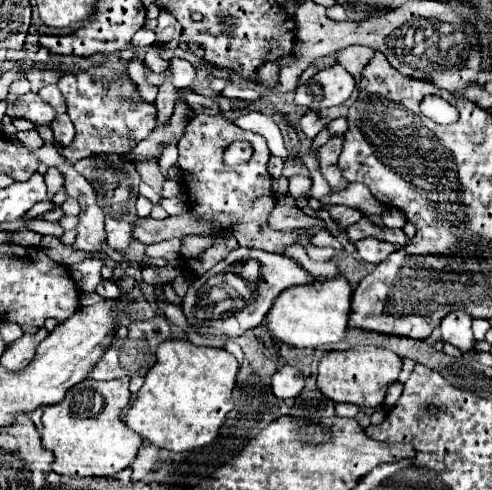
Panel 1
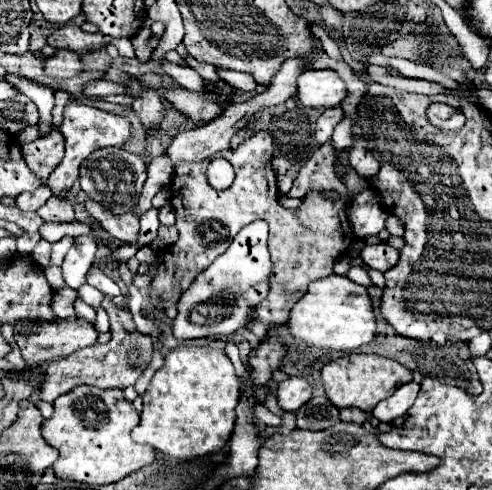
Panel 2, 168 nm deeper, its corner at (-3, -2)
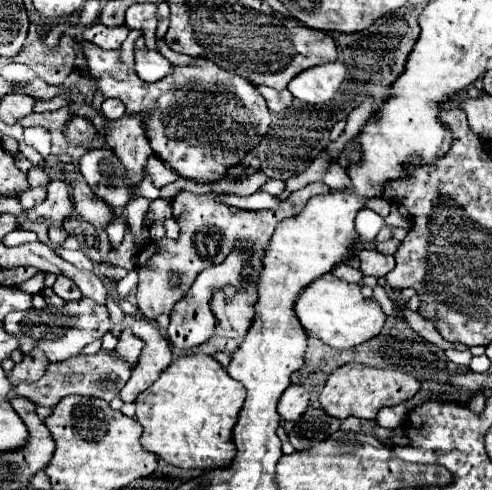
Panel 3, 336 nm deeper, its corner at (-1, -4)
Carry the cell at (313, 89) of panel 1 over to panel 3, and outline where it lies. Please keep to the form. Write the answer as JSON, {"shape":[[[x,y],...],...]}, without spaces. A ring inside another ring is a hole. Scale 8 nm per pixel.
{"shape":[[[342,62],[320,64],[298,74],[288,84],[288,90],[306,104],[324,104],[340,88],[340,84],[344,82],[344,74],[346,68]]]}

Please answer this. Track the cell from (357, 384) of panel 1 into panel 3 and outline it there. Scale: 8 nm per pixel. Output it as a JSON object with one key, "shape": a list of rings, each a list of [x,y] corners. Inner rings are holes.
{"shape":[[[346,364],[328,376],[326,386],[320,394],[320,406],[338,420],[344,420],[348,416],[374,420],[380,408],[398,406],[410,400],[418,390],[420,390],[420,382],[406,372],[380,370],[364,364]]]}

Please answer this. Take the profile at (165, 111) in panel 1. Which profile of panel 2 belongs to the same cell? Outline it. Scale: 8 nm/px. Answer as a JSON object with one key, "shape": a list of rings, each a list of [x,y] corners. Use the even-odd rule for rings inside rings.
{"shape":[[[162,152],[160,156],[156,156],[150,166],[148,166],[148,180],[144,184],[140,202],[134,210],[136,216],[140,216],[144,210],[152,208],[152,198],[156,192],[160,192],[162,186],[168,186],[172,182],[172,174],[174,174],[174,166],[170,162],[170,158],[166,158],[166,152]]]}

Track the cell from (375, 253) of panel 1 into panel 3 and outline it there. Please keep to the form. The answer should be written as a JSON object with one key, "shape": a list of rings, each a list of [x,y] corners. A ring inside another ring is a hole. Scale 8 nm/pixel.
{"shape":[[[364,248],[364,250],[360,250],[358,258],[360,258],[360,270],[362,270],[364,276],[382,278],[390,270],[394,270],[394,266],[396,266],[394,256],[384,256],[384,254],[378,254],[376,250],[366,250]]]}

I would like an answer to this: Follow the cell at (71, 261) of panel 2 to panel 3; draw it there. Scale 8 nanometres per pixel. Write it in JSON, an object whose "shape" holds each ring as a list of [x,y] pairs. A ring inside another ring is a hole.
{"shape":[[[56,278],[52,290],[54,290],[56,296],[60,296],[60,298],[66,300],[66,302],[78,302],[78,300],[82,298],[80,290],[78,290],[78,288],[74,286],[74,282],[70,282],[68,278]]]}

